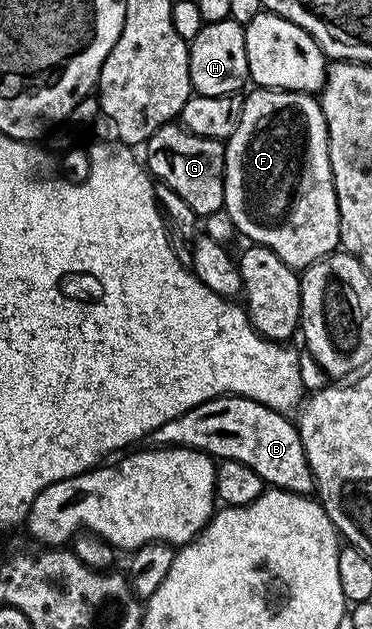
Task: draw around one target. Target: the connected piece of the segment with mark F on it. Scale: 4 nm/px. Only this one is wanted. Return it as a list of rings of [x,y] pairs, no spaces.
[[[279,88],[252,89],[253,93],[244,97],[241,105],[241,117],[237,128],[230,134],[225,144],[225,211],[230,215],[236,231],[246,236],[246,241],[261,244],[264,248],[270,248],[287,267],[294,270],[304,270],[316,260],[323,259],[331,252],[338,251],[341,243],[341,227],[339,226],[339,206],[335,198],[335,186],[331,174],[331,162],[329,161],[329,139],[327,138],[327,122],[323,118],[320,99],[316,95],[307,92],[282,92]]]

